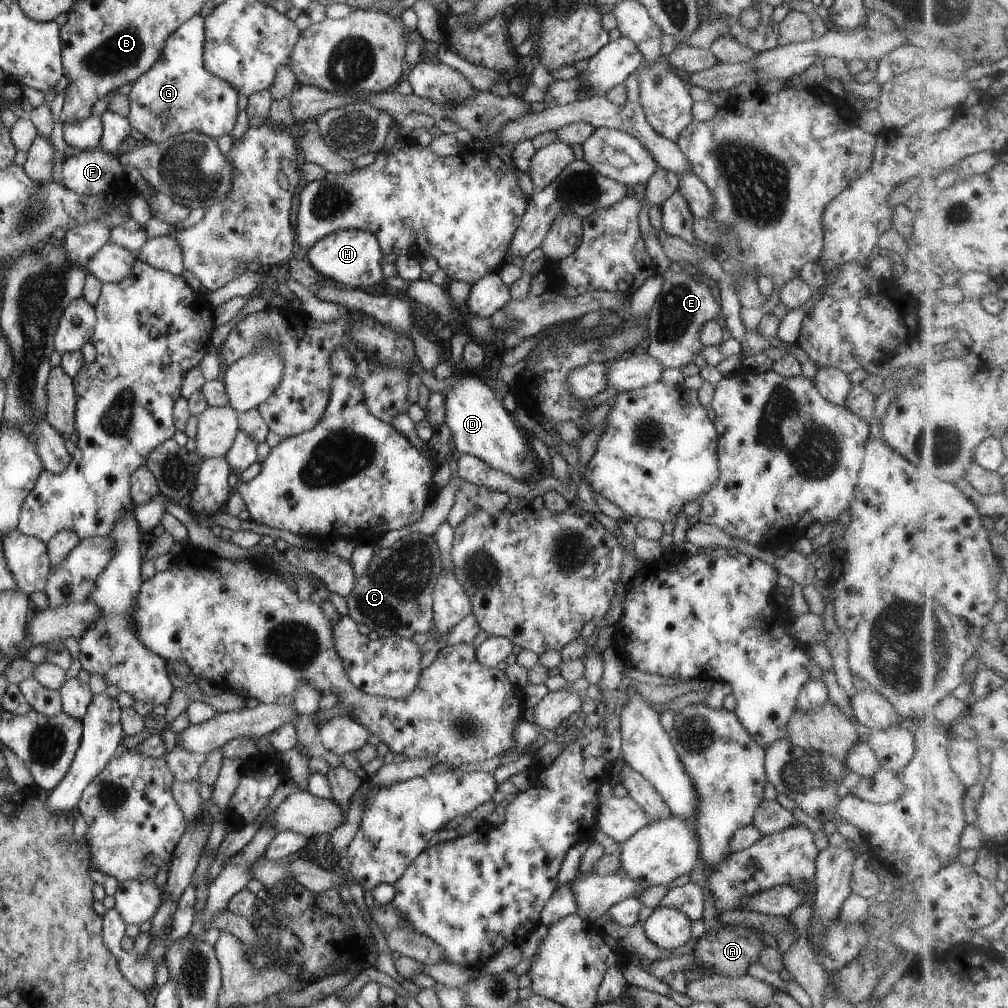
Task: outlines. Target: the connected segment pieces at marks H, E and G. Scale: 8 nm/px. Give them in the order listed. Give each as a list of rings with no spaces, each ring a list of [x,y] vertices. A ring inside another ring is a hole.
[[[356,229],[336,231],[320,238],[306,251],[308,261],[318,270],[318,273],[338,286],[344,284],[364,291],[364,288],[378,284],[385,278],[381,269],[382,249],[376,236],[370,232]]]
[[[669,271],[666,273],[663,277],[662,286],[660,289],[660,292],[658,293],[658,296],[656,297],[656,300],[654,301],[654,306],[652,306],[652,310],[650,310],[650,314],[647,319],[647,328],[648,328],[648,338],[650,339],[650,343],[648,344],[647,353],[654,358],[654,360],[658,360],[658,362],[662,362],[664,364],[664,367],[668,369],[681,368],[681,366],[686,366],[686,364],[692,363],[693,357],[697,356],[698,354],[702,354],[700,350],[704,348],[704,345],[700,342],[700,329],[701,327],[708,321],[719,319],[720,309],[727,309],[727,308],[720,308],[720,304],[716,302],[716,298],[712,296],[712,290],[706,286],[705,283],[700,282],[698,278],[694,278],[692,276],[693,274],[690,274],[686,271],[683,272],[674,272]]]
[[[199,14],[189,18],[178,27],[178,30],[170,34],[160,58],[150,67],[150,70],[141,74],[131,84],[132,90],[128,95],[130,110],[127,118],[134,130],[144,134],[146,141],[164,142],[166,138],[186,132],[200,132],[216,138],[229,134],[234,128],[239,112],[238,95],[228,82],[206,70],[203,59],[205,36],[205,18]]]

